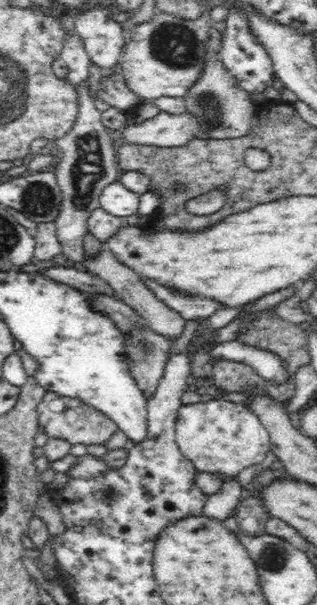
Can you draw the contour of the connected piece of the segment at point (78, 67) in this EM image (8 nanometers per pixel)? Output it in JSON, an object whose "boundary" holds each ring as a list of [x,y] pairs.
{"boundary":[[[75,34],[70,40],[64,42],[60,58],[67,64],[69,73],[66,80],[70,85],[79,86],[90,77],[89,70],[92,62],[87,50],[84,49],[84,43]]]}

